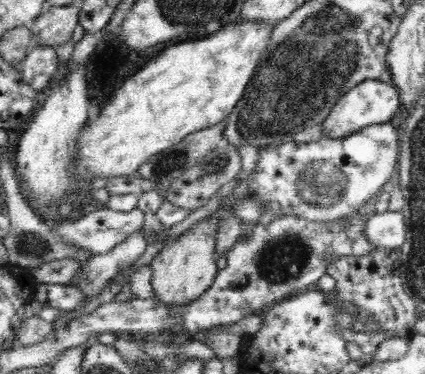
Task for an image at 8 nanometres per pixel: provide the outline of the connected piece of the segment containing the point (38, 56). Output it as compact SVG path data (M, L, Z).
M33 44L23 59L23 80L38 92L49 85L49 80L57 71L59 59L55 50L56 48L49 45Z

